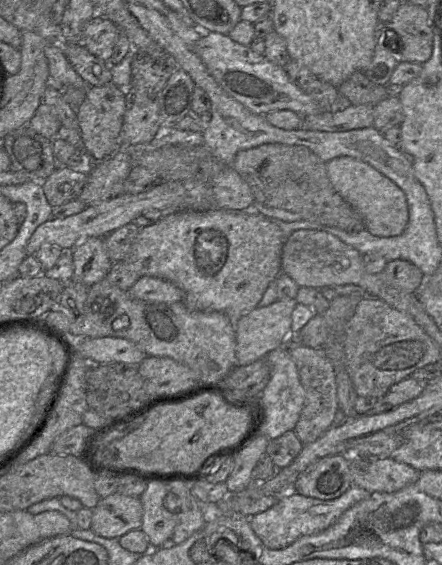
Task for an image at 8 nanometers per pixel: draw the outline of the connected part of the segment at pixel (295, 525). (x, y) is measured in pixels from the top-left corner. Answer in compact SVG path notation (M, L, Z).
M351 485L351 487L337 499L319 500L305 497L295 492L279 495L275 505L268 510L249 517L249 523L254 533L269 549L283 549L302 536L319 533L331 526L347 509L367 498L371 493L365 489Z

